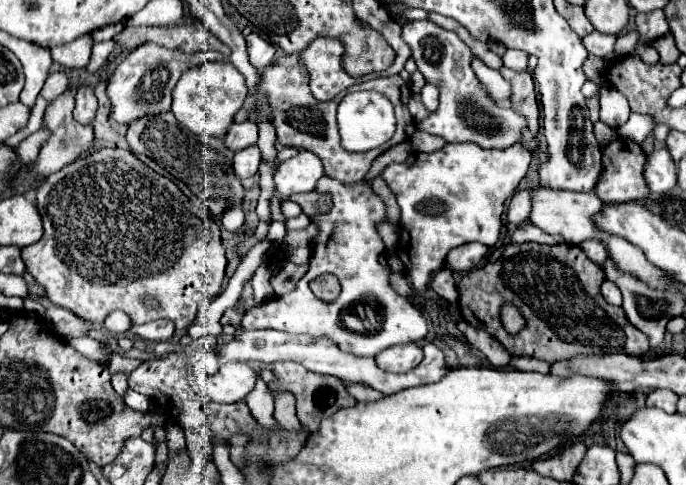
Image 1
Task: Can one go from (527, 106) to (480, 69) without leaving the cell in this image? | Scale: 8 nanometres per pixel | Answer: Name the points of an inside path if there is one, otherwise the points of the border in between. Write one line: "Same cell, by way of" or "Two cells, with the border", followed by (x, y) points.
Two cells, with the border (499, 70), (499, 72), (504, 76), (504, 79), (507, 79), (512, 86), (512, 96), (509, 103)

